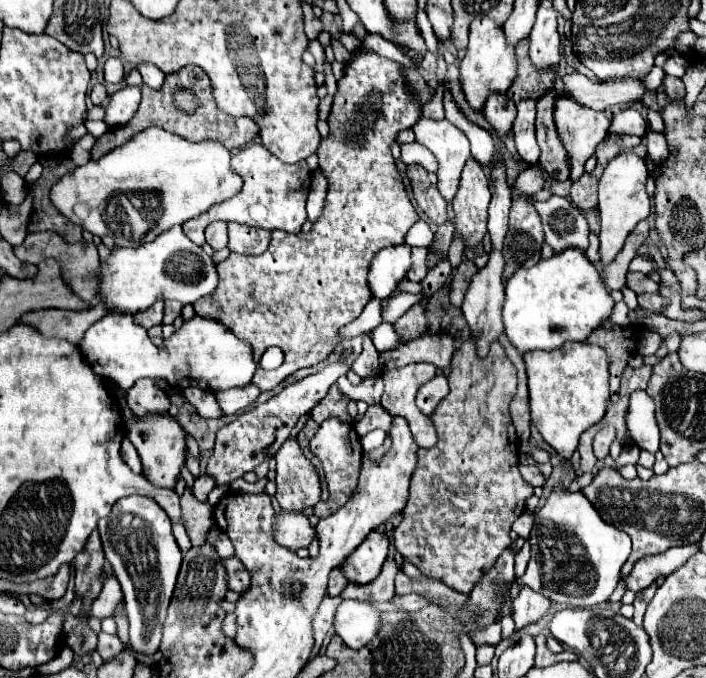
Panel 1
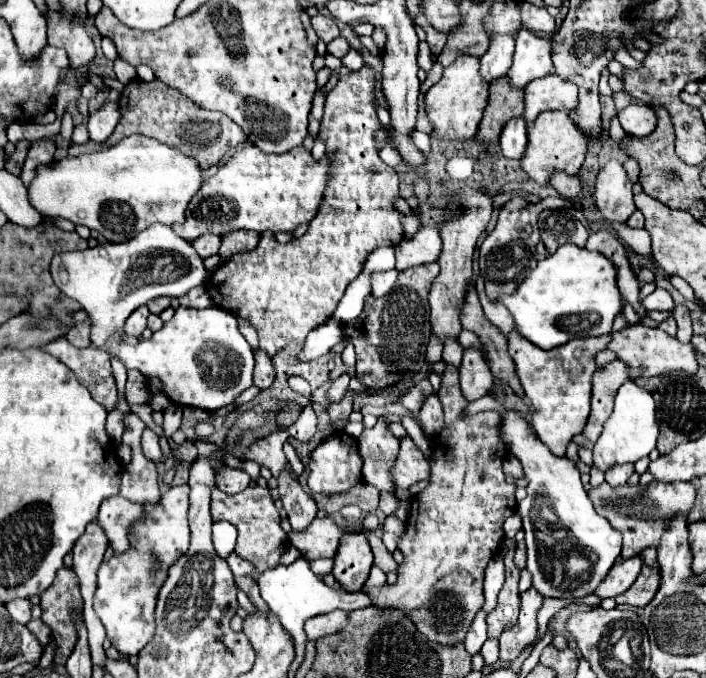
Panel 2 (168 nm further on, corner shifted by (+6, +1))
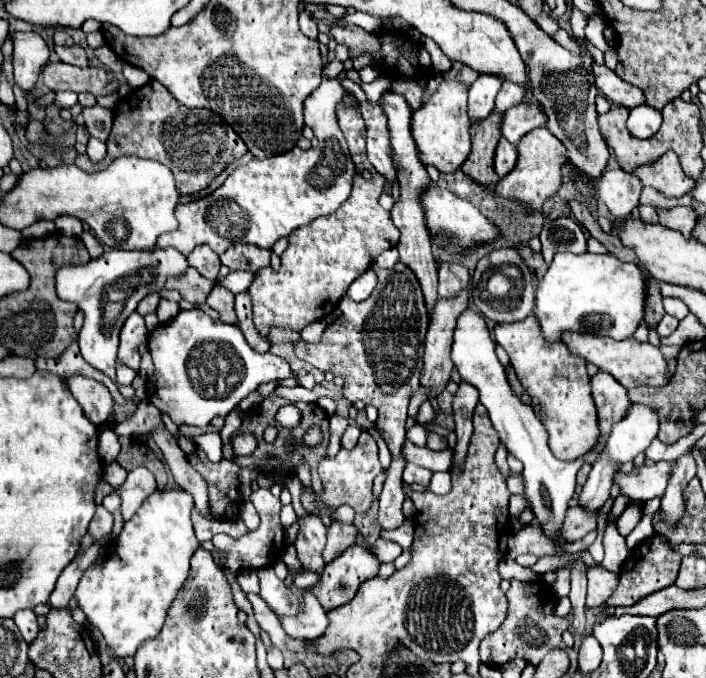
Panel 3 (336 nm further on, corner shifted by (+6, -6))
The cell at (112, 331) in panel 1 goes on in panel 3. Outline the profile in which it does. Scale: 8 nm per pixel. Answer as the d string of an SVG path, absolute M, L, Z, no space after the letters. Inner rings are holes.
M198 309L180 311L172 321L158 325L148 337L148 349L154 361L154 373L146 381L148 401L160 411L168 413L178 427L180 425L206 427L214 417L226 417L246 395L256 391L260 383L292 377L292 371L282 357L276 357L272 353L256 353L246 343L240 327L214 321L210 315Z

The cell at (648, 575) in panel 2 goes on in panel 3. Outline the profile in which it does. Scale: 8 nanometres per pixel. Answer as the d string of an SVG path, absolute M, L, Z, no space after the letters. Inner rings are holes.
M652 535L650 539L646 539L644 543L640 543L636 549L632 549L630 557L622 565L620 583L618 583L616 591L610 595L608 605L612 605L612 607L630 605L630 603L636 603L638 599L642 599L642 595L650 595L650 591L660 591L662 587L672 585L676 581L676 577L678 577L680 561L682 561L682 555L676 553L670 547L670 543L666 541L666 537Z

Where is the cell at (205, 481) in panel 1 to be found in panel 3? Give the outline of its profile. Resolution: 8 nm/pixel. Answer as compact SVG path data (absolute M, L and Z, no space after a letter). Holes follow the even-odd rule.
M182 489L154 491L138 513L124 523L108 559L100 565L90 565L74 591L78 607L120 657L134 655L146 639L158 635L166 609L188 577L190 557L198 549L190 521L192 507L192 497Z

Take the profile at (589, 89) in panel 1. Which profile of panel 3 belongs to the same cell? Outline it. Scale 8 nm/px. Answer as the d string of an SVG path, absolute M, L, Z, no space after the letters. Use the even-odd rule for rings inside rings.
M520 103L518 107L506 111L506 115L502 117L500 133L504 139L516 145L528 131L544 125L546 123L544 117L546 115L542 115L542 107L538 103L534 103L534 107L526 107L524 103Z

